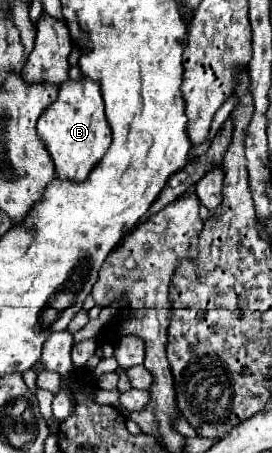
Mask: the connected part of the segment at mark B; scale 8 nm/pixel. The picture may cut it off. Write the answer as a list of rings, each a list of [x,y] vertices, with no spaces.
[[[89,77],[83,81],[67,81],[65,87],[59,89],[59,97],[53,105],[49,105],[37,121],[37,133],[49,151],[55,171],[59,179],[85,181],[93,167],[103,159],[111,145],[111,129],[107,125],[103,113],[103,97],[101,85]]]

